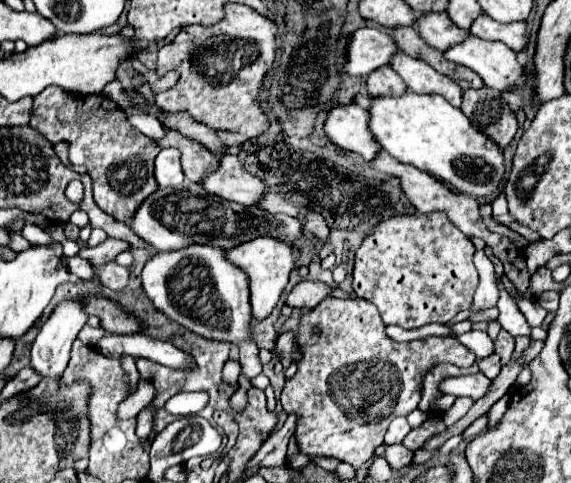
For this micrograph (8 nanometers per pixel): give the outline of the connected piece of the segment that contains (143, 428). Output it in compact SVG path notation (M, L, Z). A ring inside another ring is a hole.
M153 407L144 408L137 417L137 437L139 439L149 439L153 428Z

